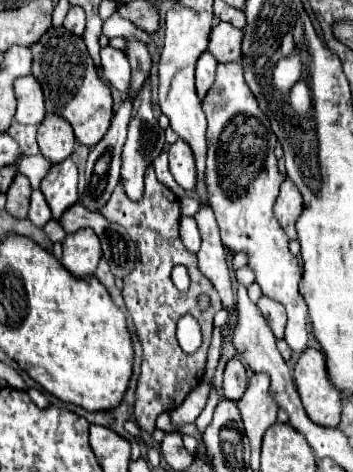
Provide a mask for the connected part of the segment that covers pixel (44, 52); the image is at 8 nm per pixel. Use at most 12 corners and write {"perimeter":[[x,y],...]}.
{"perimeter":[[50,28],[32,48],[46,110],[80,144],[110,128],[110,88],[82,38]]}

